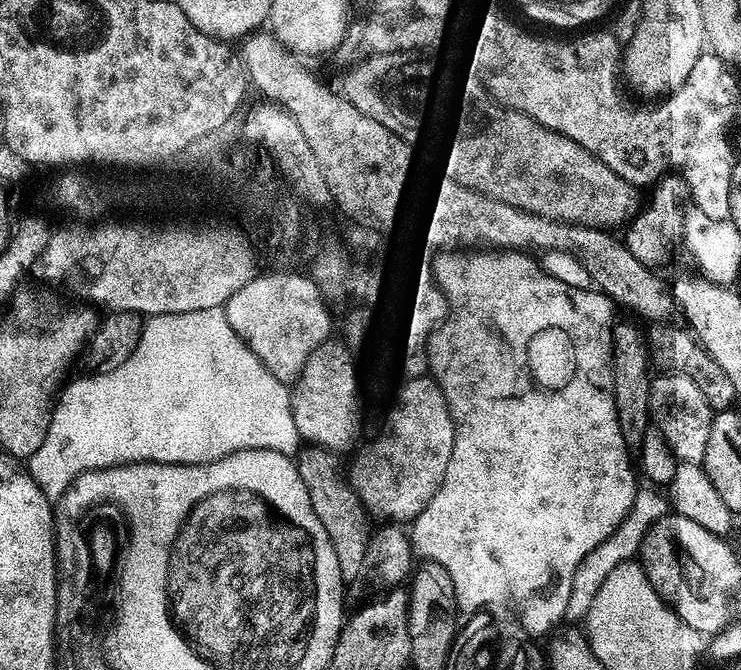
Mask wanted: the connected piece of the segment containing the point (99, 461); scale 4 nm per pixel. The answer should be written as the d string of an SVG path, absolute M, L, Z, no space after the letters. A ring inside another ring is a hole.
M215 308L194 310L192 313L166 313L162 316L147 317L140 329L138 342L130 356L126 358L126 362L122 362L122 366L109 372L84 374L81 380L74 381L68 389L66 388L59 393L51 409L42 446L38 446L36 453L26 460L28 475L49 498L63 496L75 480L86 472L117 468L119 464L209 464L238 450L263 448L273 448L275 452L287 453L290 450L288 448L292 447L298 438L296 428L293 426L291 409L288 407L288 392L285 385L275 380L265 368L261 367L260 360L241 344L225 322L223 313Z

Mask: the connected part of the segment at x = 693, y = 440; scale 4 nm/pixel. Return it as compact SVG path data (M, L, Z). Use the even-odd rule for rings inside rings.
M672 373L655 377L651 386L650 416L657 431L666 438L676 458L682 462L703 463L710 426L715 413L702 390L690 378Z

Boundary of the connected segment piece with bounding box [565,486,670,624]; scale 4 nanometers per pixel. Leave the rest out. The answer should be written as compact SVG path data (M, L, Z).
M650 486L639 487L636 491L634 502L626 518L619 524L618 530L606 541L600 543L579 563L578 570L574 574L574 583L571 586L570 602L567 604L565 619L572 624L581 623L587 619L594 598L598 596L606 577L620 564L633 559L640 550L645 534L661 519L667 515L670 504L667 497L657 489Z

